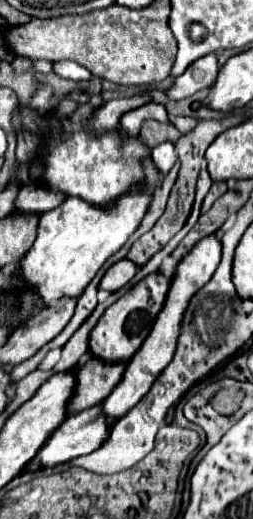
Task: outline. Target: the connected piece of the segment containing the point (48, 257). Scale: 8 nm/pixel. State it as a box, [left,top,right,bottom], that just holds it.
[19,147,161,307]

